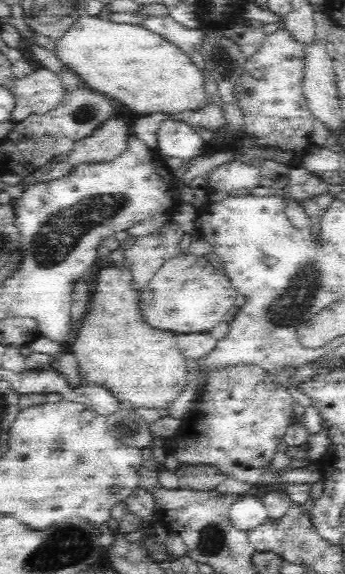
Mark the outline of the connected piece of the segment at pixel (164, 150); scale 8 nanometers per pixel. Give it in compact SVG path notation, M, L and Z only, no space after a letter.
M165 119L157 131L158 153L189 161L205 153L204 141L192 125L180 119Z

